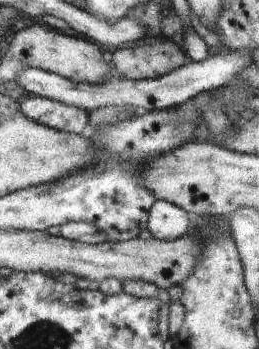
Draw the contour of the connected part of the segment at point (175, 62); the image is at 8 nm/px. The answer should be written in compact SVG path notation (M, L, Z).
M171 40L137 45L133 49L121 47L113 50L113 54L116 73L130 80L161 77L188 60L184 48Z

